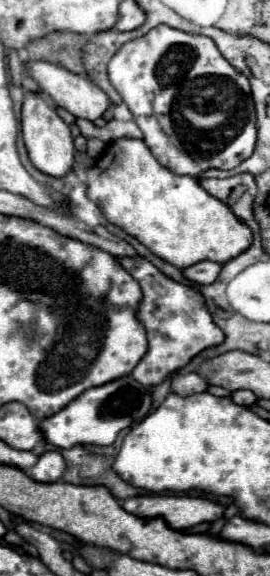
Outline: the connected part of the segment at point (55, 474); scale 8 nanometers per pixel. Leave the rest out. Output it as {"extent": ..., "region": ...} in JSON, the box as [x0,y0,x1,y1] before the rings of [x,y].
{"extent":[27,450,65,482],"region":[[[53,450],[39,456],[37,464],[27,470],[27,474],[37,482],[57,482],[65,472],[65,460],[63,456]]]}

